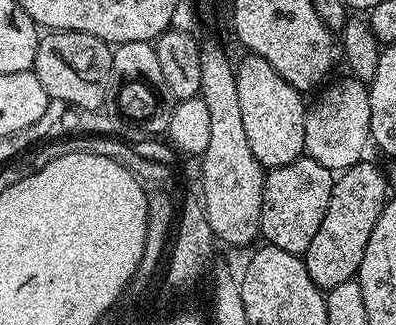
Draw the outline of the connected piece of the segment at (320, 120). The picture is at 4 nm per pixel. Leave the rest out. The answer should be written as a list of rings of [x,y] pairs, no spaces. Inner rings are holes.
[[[345,77],[330,85],[321,91],[324,92],[308,108],[304,152],[333,173],[340,173],[364,158],[364,151],[371,141],[369,120],[372,118],[372,111],[369,106],[368,86],[364,82]]]

